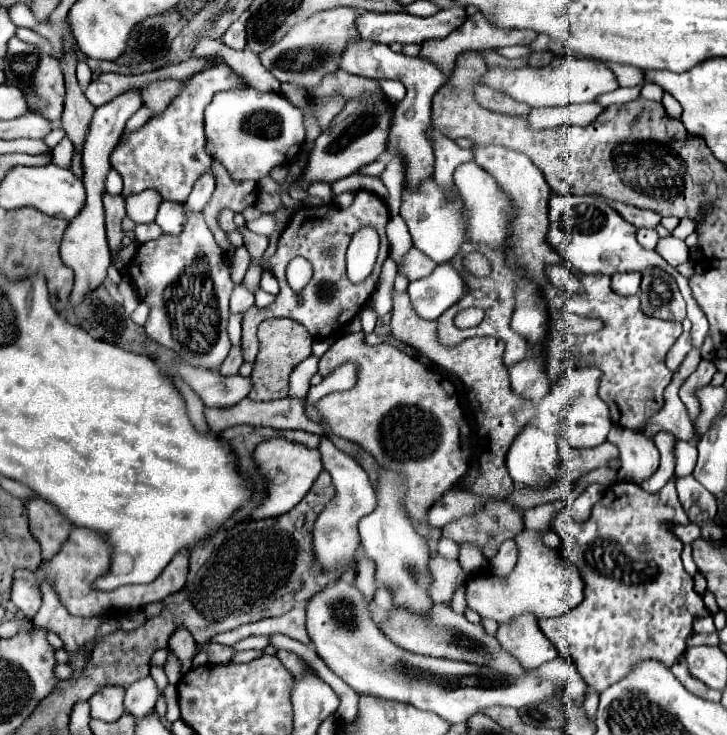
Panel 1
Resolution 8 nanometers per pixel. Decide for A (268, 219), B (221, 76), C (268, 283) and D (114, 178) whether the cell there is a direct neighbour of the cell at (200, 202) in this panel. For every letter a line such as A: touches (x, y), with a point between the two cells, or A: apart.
A: apart
B: touches (195, 183)
C: apart
D: apart

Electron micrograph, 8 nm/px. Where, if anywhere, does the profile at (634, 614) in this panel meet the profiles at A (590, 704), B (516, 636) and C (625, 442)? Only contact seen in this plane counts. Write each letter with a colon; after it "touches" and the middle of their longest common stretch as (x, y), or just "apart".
A: touches (593, 688)
B: touches (547, 638)
C: touches (634, 483)

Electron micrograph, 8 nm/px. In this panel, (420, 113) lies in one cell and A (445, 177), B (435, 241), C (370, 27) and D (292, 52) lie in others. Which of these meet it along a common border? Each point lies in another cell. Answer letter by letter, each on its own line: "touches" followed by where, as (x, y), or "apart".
A: touches (432, 149)
B: touches (418, 185)
C: touches (373, 40)
D: touches (343, 50)

